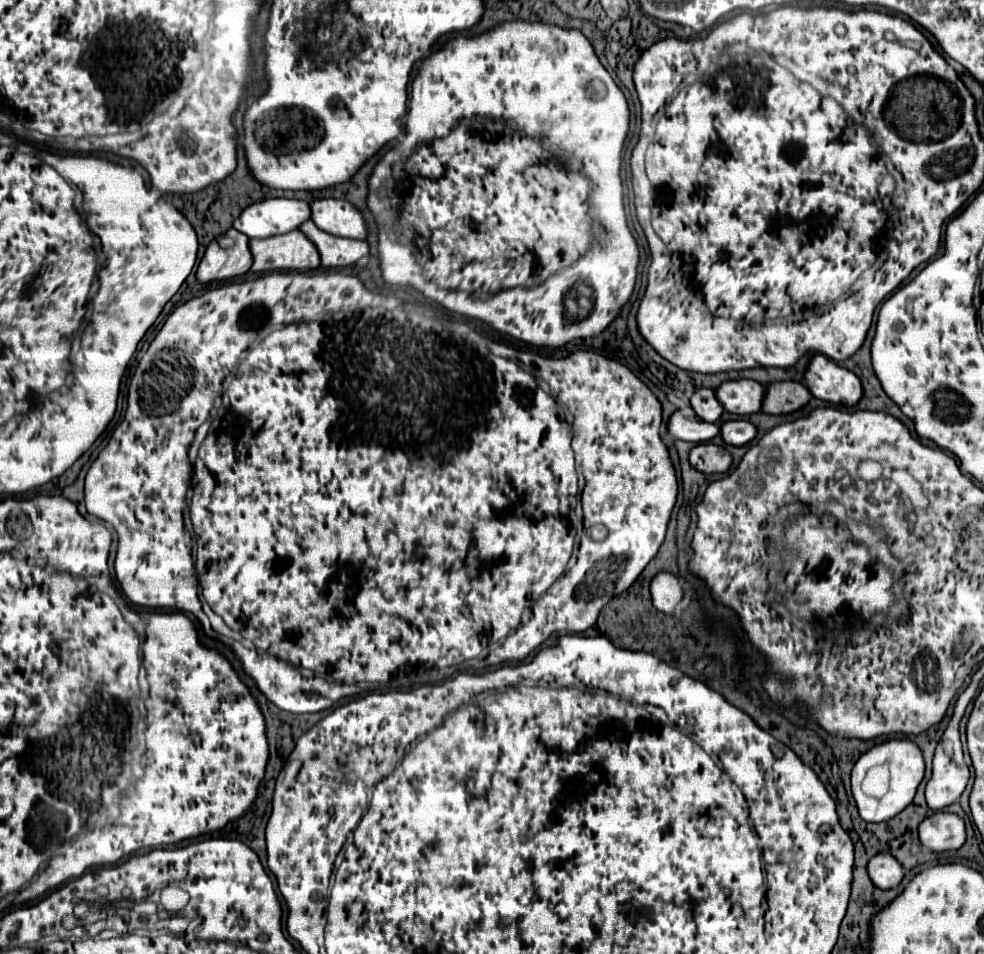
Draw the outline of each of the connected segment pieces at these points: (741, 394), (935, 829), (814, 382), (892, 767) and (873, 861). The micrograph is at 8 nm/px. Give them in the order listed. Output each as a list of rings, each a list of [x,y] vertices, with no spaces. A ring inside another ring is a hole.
[[[727,380],[715,390],[715,396],[727,412],[745,416],[761,410],[763,390],[755,380]]]
[[[947,810],[933,812],[919,824],[919,840],[933,852],[961,848],[965,842],[965,822]]]
[[[815,354],[809,360],[803,380],[815,398],[839,406],[855,406],[863,394],[861,382],[851,370],[821,354]]]
[[[887,740],[887,742],[881,742],[877,746],[873,746],[871,750],[867,750],[855,762],[855,768],[853,768],[853,774],[851,774],[851,792],[853,792],[853,798],[857,802],[859,816],[865,822],[885,822],[885,820],[897,816],[907,804],[911,804],[911,800],[913,800],[913,796],[917,792],[917,786],[923,780],[923,774],[925,774],[923,754],[911,740]],[[879,764],[887,764],[889,766],[891,788],[889,788],[889,792],[883,798],[869,798],[869,796],[865,796],[861,792],[861,782],[863,782],[863,776],[867,774],[867,770],[871,766],[879,766]]]
[[[875,854],[875,856],[871,856],[869,864],[867,864],[867,872],[869,872],[871,882],[877,888],[883,888],[883,890],[895,888],[903,880],[901,864],[893,856],[889,856],[889,854]]]

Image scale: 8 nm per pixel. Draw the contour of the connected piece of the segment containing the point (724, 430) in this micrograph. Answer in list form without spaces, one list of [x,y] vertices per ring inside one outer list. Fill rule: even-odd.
[[[729,420],[721,424],[721,438],[725,444],[731,444],[731,446],[743,446],[751,442],[755,434],[757,434],[757,428],[745,420]]]

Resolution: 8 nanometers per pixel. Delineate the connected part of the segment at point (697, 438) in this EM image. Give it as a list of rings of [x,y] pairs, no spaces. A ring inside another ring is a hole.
[[[683,408],[683,410],[677,410],[671,414],[671,418],[667,422],[667,430],[677,440],[701,444],[701,442],[713,440],[719,434],[719,424],[709,424],[699,418],[695,420],[693,410]]]

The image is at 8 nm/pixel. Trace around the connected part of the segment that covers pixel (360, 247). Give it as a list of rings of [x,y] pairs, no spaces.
[[[311,220],[303,222],[299,230],[317,246],[321,256],[323,268],[337,268],[337,266],[349,266],[355,264],[359,258],[369,254],[369,246],[363,240],[351,240],[351,238],[337,238],[331,234],[325,234],[323,230],[317,230]]]

